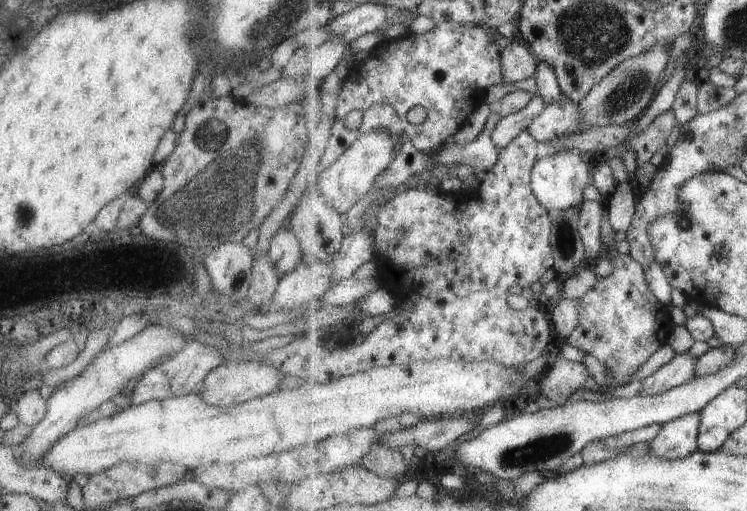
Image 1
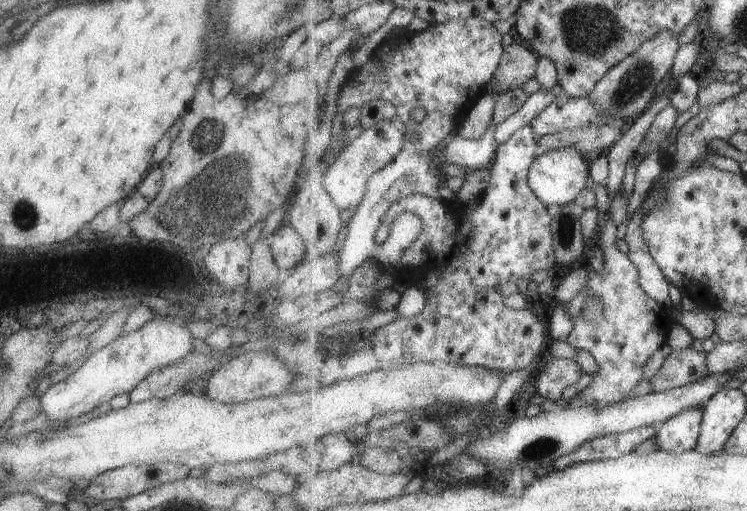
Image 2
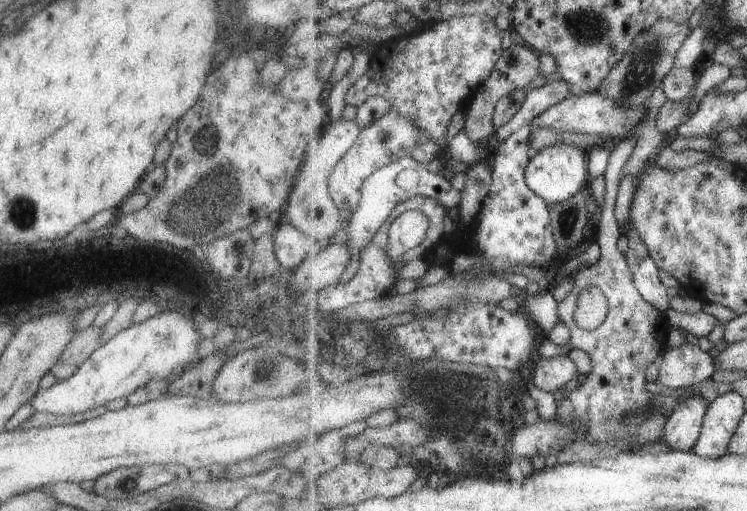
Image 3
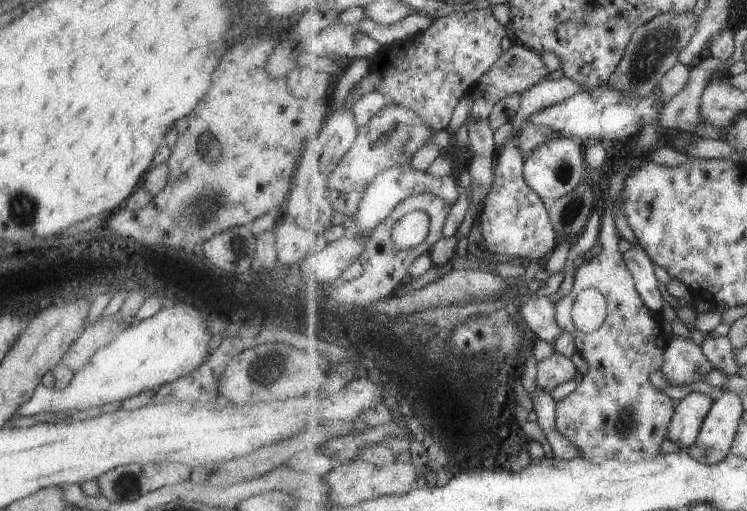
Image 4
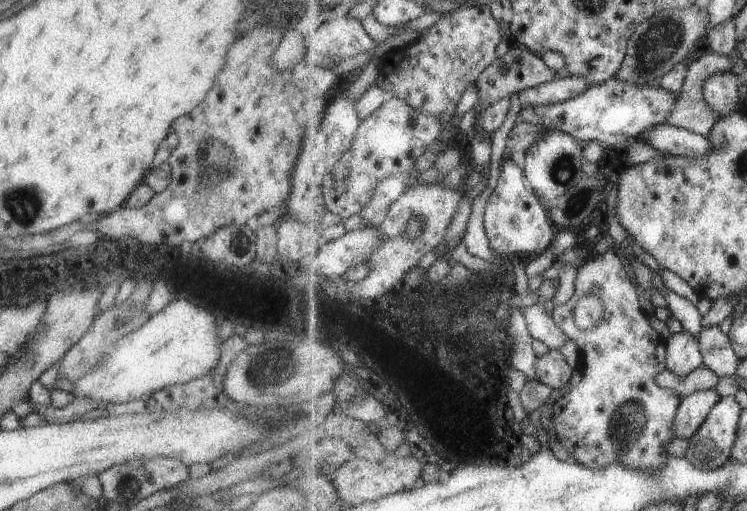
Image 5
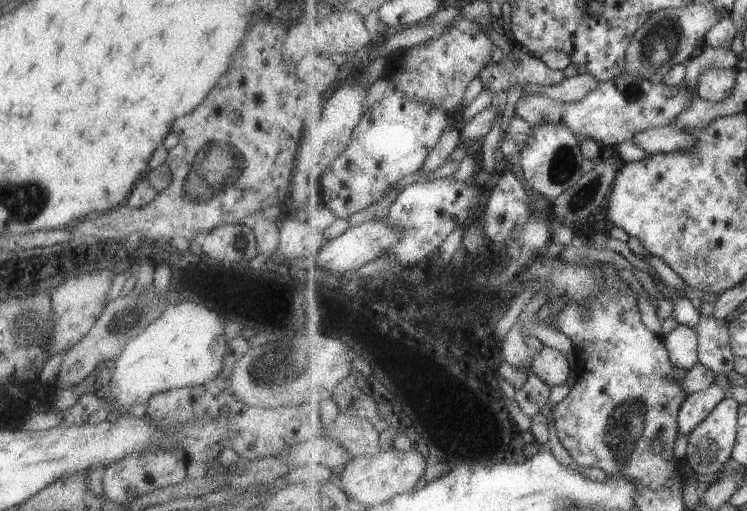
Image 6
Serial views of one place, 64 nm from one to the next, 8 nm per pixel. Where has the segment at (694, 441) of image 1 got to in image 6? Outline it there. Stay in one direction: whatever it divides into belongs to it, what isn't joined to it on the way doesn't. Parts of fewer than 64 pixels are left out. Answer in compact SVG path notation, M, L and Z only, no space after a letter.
M713 383L707 390L687 395L679 413L679 434L690 435L730 392Z

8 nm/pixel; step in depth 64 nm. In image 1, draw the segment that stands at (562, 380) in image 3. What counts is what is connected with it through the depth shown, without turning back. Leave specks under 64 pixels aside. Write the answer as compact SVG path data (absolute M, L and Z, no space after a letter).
M558 357L553 366L538 378L541 395L560 405L566 404L577 390L585 388L592 377L590 370L582 362L568 361Z

